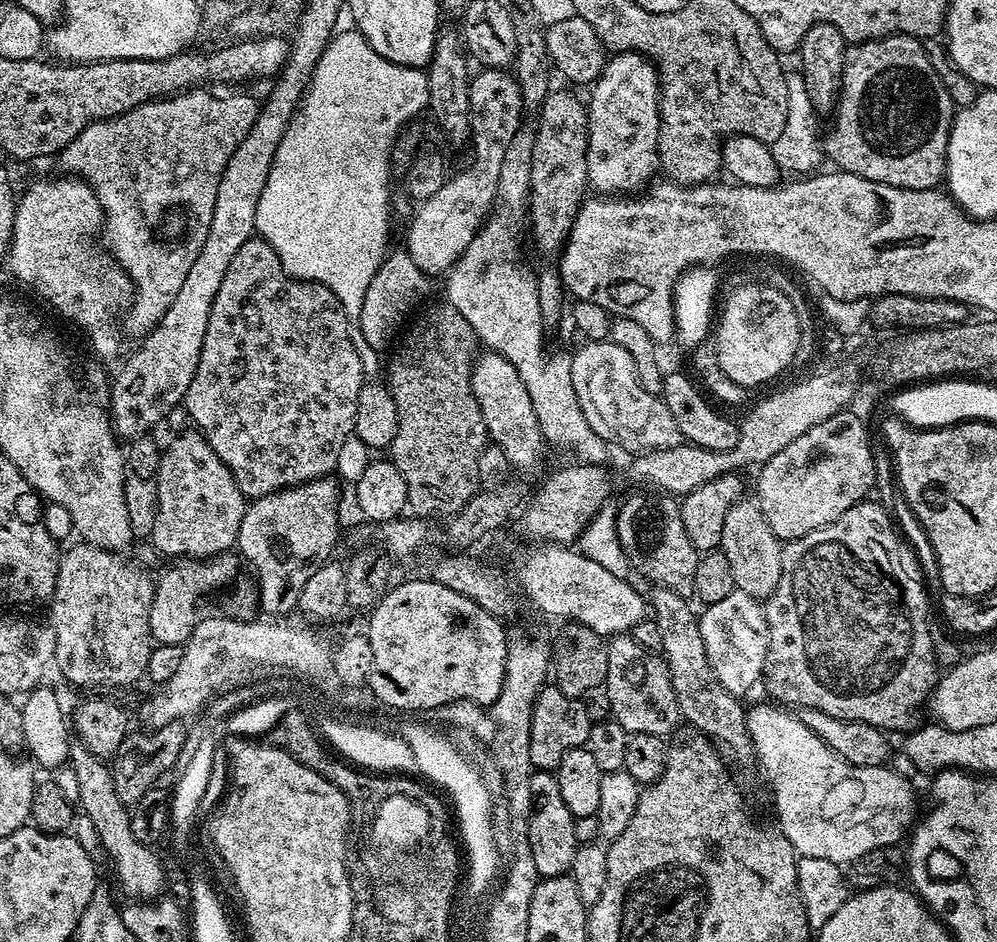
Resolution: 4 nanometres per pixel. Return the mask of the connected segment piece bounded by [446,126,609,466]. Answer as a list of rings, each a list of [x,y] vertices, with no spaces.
[[[521,126],[517,133],[514,134],[514,138],[510,141],[510,146],[506,149],[506,155],[503,157],[502,170],[499,171],[498,188],[496,194],[496,201],[492,205],[491,213],[484,220],[479,232],[470,242],[468,248],[460,256],[459,260],[451,267],[447,273],[446,279],[448,279],[448,296],[446,296],[447,303],[454,306],[454,310],[458,310],[458,314],[462,314],[462,318],[466,318],[469,328],[478,337],[479,343],[483,345],[485,349],[502,354],[502,358],[506,358],[506,362],[510,362],[510,366],[514,366],[514,370],[518,370],[518,374],[522,378],[522,382],[526,382],[526,390],[530,394],[530,398],[534,402],[534,414],[538,414],[538,422],[540,423],[540,429],[544,435],[545,441],[549,445],[552,444],[556,448],[561,448],[564,452],[569,452],[572,456],[577,456],[575,459],[581,464],[596,464],[603,465],[604,459],[607,458],[609,449],[606,447],[606,442],[598,434],[594,434],[594,430],[590,430],[590,426],[586,422],[586,418],[582,414],[582,406],[578,402],[578,394],[574,394],[574,382],[572,381],[572,356],[566,354],[566,356],[556,356],[549,362],[544,357],[544,335],[546,335],[546,329],[542,322],[542,314],[540,313],[540,307],[538,306],[538,290],[536,289],[536,276],[534,272],[531,272],[528,268],[523,268],[522,265],[516,264],[516,251],[520,248],[520,235],[526,232],[526,221],[530,216],[530,197],[532,195],[532,187],[530,186],[530,170],[534,166],[534,142],[536,141],[536,130],[532,126]]]

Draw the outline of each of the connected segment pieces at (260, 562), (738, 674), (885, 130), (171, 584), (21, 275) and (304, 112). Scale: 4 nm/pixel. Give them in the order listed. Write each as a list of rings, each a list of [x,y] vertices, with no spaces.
[[[335,479],[311,480],[305,484],[295,484],[292,488],[282,488],[268,496],[255,497],[245,507],[238,537],[239,555],[256,571],[258,604],[268,612],[288,612],[300,603],[302,586],[314,578],[321,566],[333,559],[336,539],[340,536],[340,492]]]
[[[735,590],[721,602],[709,604],[702,611],[698,618],[699,629],[706,644],[707,660],[727,692],[742,698],[761,681],[764,673],[769,628],[763,607],[744,591]]]
[[[885,36],[882,40],[866,40],[863,44],[858,44],[847,49],[846,55],[854,58],[854,64],[844,64],[844,78],[850,78],[854,82],[844,82],[840,88],[840,98],[834,109],[836,121],[832,124],[832,129],[826,131],[822,136],[823,155],[833,160],[835,167],[841,172],[849,172],[858,178],[866,178],[870,182],[878,182],[886,186],[895,188],[905,188],[906,190],[926,190],[936,188],[945,179],[948,167],[948,139],[952,133],[952,121],[954,119],[954,105],[946,87],[940,81],[940,76],[935,72],[930,59],[924,53],[923,43],[915,36]]]
[[[231,551],[221,552],[203,560],[180,558],[173,568],[168,568],[155,581],[148,619],[148,631],[156,644],[179,644],[184,646],[191,637],[198,621],[196,607],[207,592],[216,592],[224,588],[236,576],[241,561]]]
[[[79,178],[64,179],[68,180],[36,180],[25,190],[24,197],[19,197],[6,264],[12,267],[13,274],[22,283],[29,284],[50,307],[57,308],[66,319],[73,320],[88,335],[98,355],[112,356],[120,348],[120,332],[116,327],[119,324],[121,327],[122,313],[134,299],[134,285],[124,267],[116,263],[98,239],[104,226],[104,208],[98,202],[96,191]]]
[[[349,30],[337,31],[326,46],[325,53],[322,54],[317,68],[313,72],[311,83],[307,92],[304,93],[303,101],[298,111],[289,123],[282,138],[281,145],[278,146],[277,153],[274,154],[273,166],[269,177],[266,179],[266,186],[262,196],[258,201],[258,211],[255,215],[256,232],[261,239],[267,241],[269,245],[279,255],[280,261],[290,276],[300,280],[318,281],[331,289],[340,301],[343,302],[344,309],[351,319],[359,319],[361,308],[366,296],[366,290],[372,282],[381,263],[386,257],[388,247],[388,222],[392,217],[390,205],[390,195],[388,196],[388,178],[390,179],[390,163],[392,156],[392,144],[405,125],[409,123],[420,111],[428,108],[428,73],[419,68],[408,68],[405,64],[395,64],[382,54],[378,54],[366,42],[366,38],[361,32]]]

